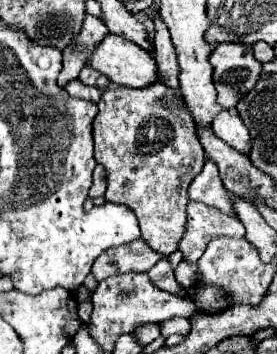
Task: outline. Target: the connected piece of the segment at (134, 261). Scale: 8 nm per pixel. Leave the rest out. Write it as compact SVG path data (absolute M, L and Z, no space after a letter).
M134 240L124 246L108 248L92 264L92 274L96 280L104 280L116 274L128 272L148 272L162 256L156 254L144 240Z

